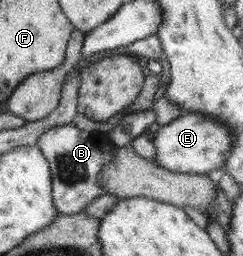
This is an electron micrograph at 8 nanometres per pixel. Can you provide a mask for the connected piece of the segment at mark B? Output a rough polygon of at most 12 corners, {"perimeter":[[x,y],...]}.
{"perimeter":[[68,123],[39,137],[59,214],[105,195],[118,146]]}

